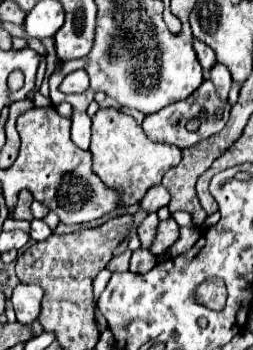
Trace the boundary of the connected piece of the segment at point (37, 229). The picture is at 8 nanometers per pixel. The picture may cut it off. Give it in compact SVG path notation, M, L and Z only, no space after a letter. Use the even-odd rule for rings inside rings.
M34 219L32 221L32 229L30 229L32 241L44 241L50 233L52 233L52 229L42 219Z

